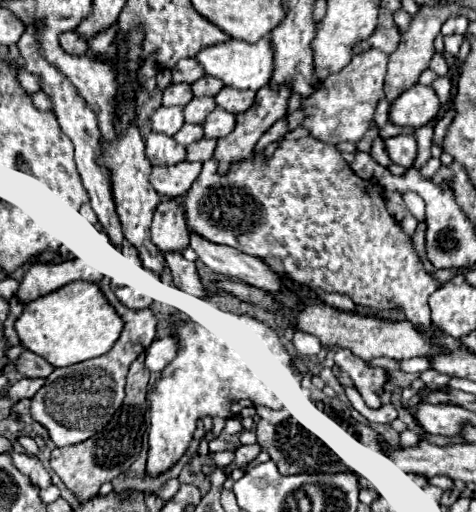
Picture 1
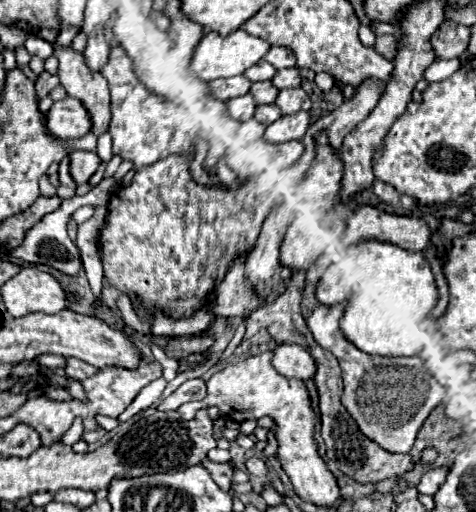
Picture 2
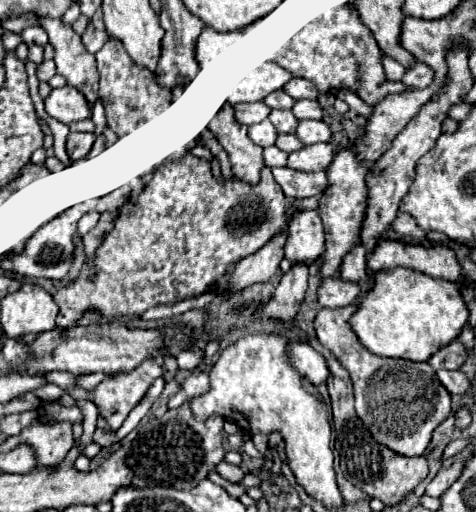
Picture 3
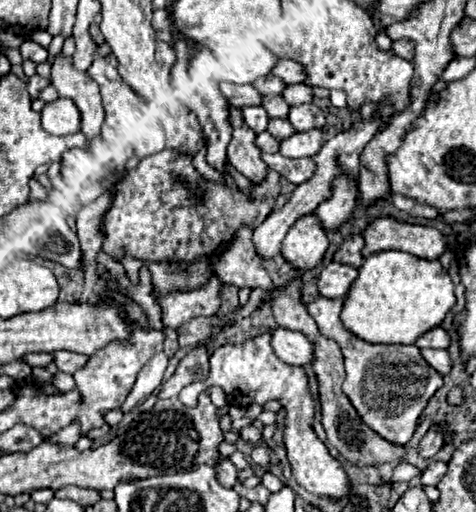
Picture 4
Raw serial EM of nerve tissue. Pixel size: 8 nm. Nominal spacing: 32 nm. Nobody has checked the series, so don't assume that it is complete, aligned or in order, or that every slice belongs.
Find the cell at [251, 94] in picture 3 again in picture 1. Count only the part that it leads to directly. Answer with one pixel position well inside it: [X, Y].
[247, 67]

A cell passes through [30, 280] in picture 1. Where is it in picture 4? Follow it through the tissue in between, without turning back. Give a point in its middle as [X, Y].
[386, 233]

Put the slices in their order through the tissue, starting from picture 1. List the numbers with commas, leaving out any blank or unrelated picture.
1, 3, 2, 4

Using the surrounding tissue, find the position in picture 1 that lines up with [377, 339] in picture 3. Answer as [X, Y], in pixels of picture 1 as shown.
[103, 342]

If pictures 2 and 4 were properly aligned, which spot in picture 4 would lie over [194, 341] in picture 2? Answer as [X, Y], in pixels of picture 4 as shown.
[194, 302]

